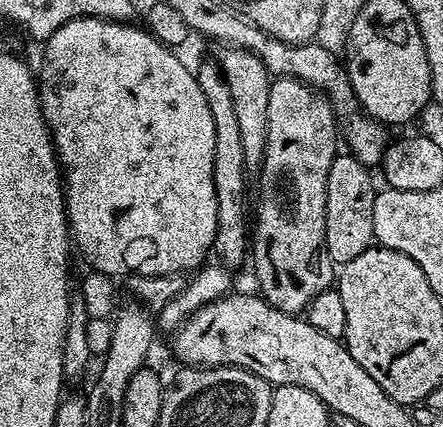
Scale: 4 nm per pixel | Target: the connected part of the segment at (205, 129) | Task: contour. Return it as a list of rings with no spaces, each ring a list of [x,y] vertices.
[[[74,18],[61,24],[61,28],[57,28],[57,32],[42,43],[43,67],[37,70],[39,106],[43,109],[47,127],[51,129],[51,140],[55,143],[55,153],[63,175],[69,233],[74,249],[78,253],[80,250],[88,262],[86,265],[112,276],[183,276],[198,271],[215,245],[217,192],[213,192],[213,115],[209,113],[209,103],[201,93],[201,84],[197,84],[192,67],[187,67],[172,47],[158,42],[150,30],[138,30],[137,27],[104,18]]]

